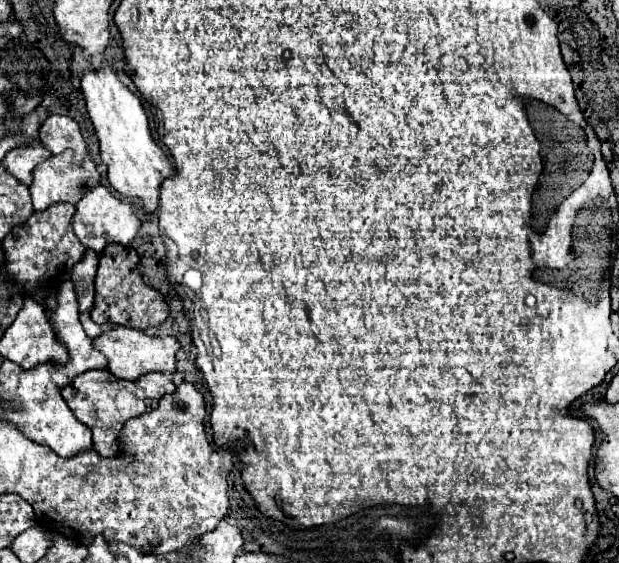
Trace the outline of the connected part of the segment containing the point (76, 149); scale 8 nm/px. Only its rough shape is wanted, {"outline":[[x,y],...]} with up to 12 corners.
{"outline":[[49,115],[39,139],[55,155],[71,149],[75,165],[89,157],[77,121]]}

